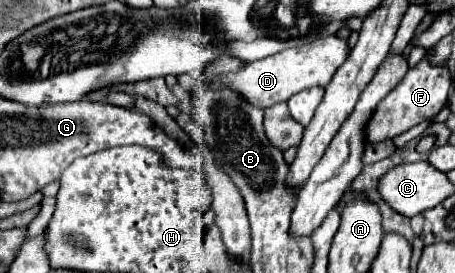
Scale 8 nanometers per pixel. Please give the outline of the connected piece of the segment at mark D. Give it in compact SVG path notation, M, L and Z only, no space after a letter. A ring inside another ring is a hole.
M324 36L310 44L288 48L274 56L250 62L244 68L240 68L238 74L234 76L222 76L222 78L212 80L212 88L234 86L234 90L242 92L242 96L246 96L246 100L250 100L252 104L258 104L260 108L268 108L276 102L288 100L292 94L304 88L312 88L312 86L324 88L332 80L336 70L348 60L348 56L350 56L348 40L342 40L338 36Z

